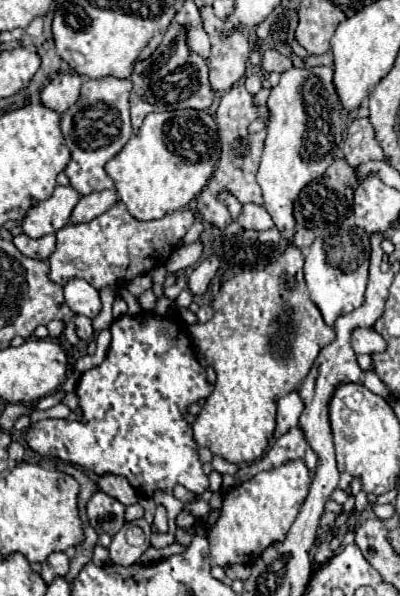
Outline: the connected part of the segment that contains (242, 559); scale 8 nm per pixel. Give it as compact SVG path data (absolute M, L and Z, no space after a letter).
M294 459L232 487L226 493L220 515L210 531L210 565L250 565L272 543L284 541L302 509L304 497L308 497L308 485L314 481L314 475L316 473L306 467L304 459Z

